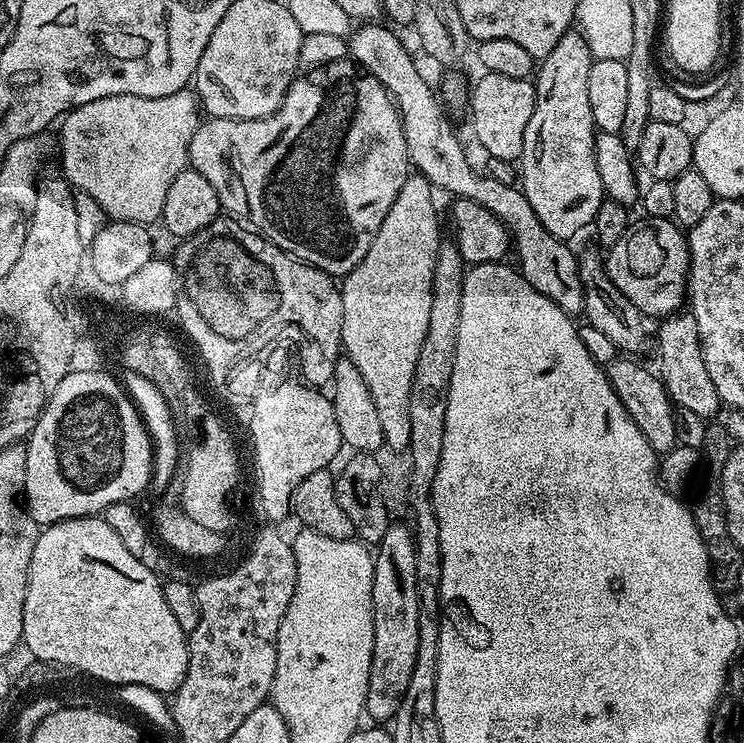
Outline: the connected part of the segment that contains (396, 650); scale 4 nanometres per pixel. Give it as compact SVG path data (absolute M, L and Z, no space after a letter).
M389 523L386 534L374 552L375 574L372 583L374 647L370 660L365 713L374 722L391 721L401 705L418 650L418 594L416 537L407 523Z

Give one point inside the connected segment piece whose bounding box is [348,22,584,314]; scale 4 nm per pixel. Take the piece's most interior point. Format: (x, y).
(434, 151)

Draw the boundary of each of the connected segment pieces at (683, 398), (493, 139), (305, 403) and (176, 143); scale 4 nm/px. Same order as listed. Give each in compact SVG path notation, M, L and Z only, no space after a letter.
M681 310L674 312L670 316L663 317L659 324L660 329L656 332L656 356L660 359L658 375L660 381L666 386L668 397L672 399L673 405L676 408L685 408L694 414L698 414L705 422L719 417L716 415L722 411L722 405L718 398L718 390L715 389L714 382L710 379L710 373L706 371L706 362L702 362L702 350L698 338L698 322L694 322L691 311Z
M484 72L477 84L473 83L468 97L472 112L471 135L488 151L489 157L509 162L519 161L526 126L536 105L536 86L531 79L506 78L502 74Z
M295 382L292 386L278 386L277 392L266 394L261 391L252 401L252 444L256 447L256 465L254 471L262 483L257 492L262 494L262 503L268 504L268 511L273 514L284 512L284 503L292 506L292 491L302 482L302 478L310 478L318 470L328 468L331 460L339 454L344 444L342 434L338 430L338 418L334 418L334 406L327 395L324 396L319 387L309 386L303 382Z
M183 88L174 94L166 94L166 98L142 98L141 96L107 96L106 98L98 98L94 102L86 102L82 106L73 108L71 112L63 117L60 128L60 164L62 175L73 189L77 192L85 192L98 202L104 211L105 217L112 220L125 220L126 222L134 222L135 224L143 224L152 226L152 223L159 221L164 214L166 206L166 190L170 190L170 182L174 182L174 178L178 178L180 172L185 171L189 167L188 151L190 150L190 138L194 138L197 128L202 123L202 109L200 101L195 91Z

